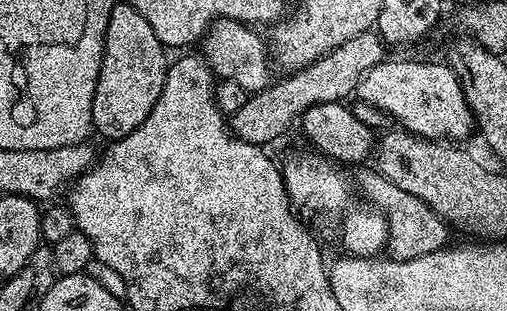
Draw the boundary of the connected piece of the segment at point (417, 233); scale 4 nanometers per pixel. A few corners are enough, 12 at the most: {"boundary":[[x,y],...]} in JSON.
{"boundary":[[374,168],[357,190],[387,219],[397,261],[448,245],[448,223]]}

